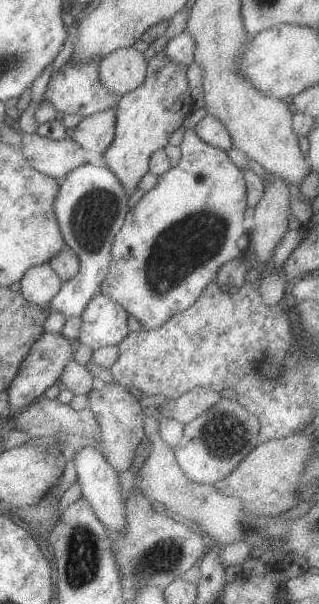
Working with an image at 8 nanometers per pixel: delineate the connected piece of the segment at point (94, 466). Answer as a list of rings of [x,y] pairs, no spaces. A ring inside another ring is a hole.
[[[95,446],[81,447],[77,453],[70,455],[75,463],[78,475],[77,482],[81,487],[82,495],[87,498],[94,509],[94,514],[102,521],[111,533],[123,533],[125,531],[125,505],[121,499],[121,485],[119,485],[119,472],[109,465],[102,451]]]

